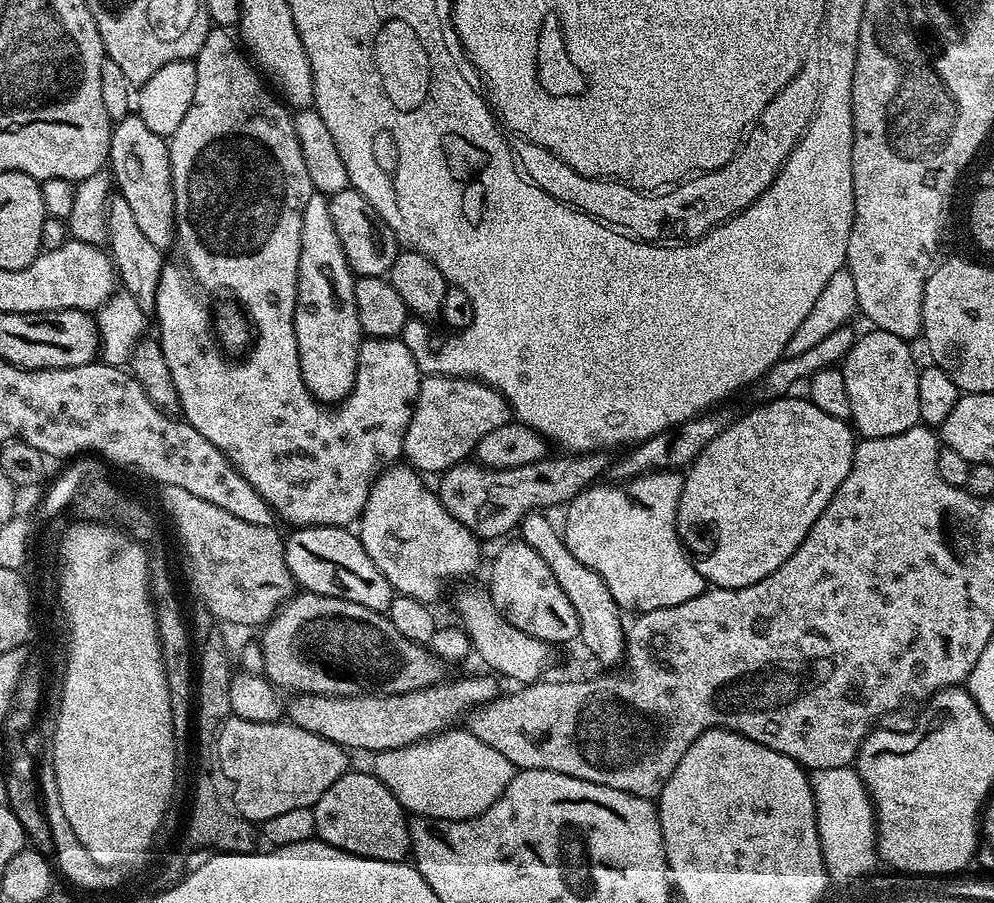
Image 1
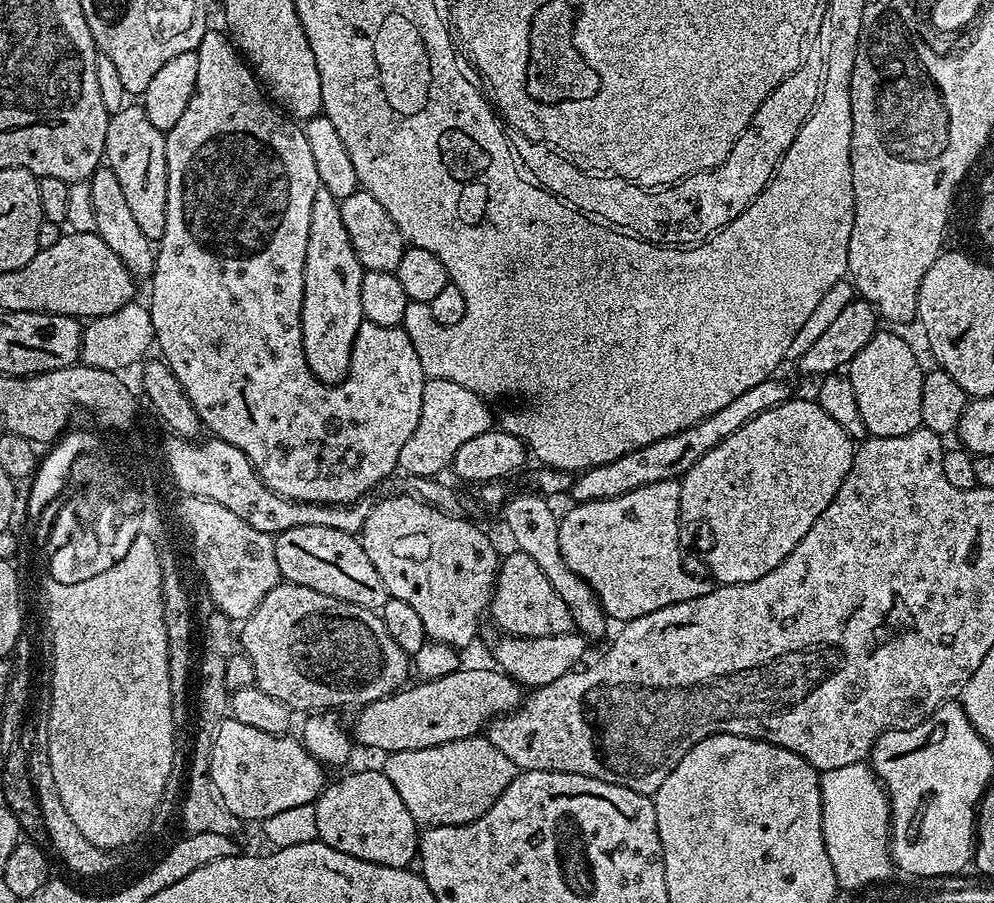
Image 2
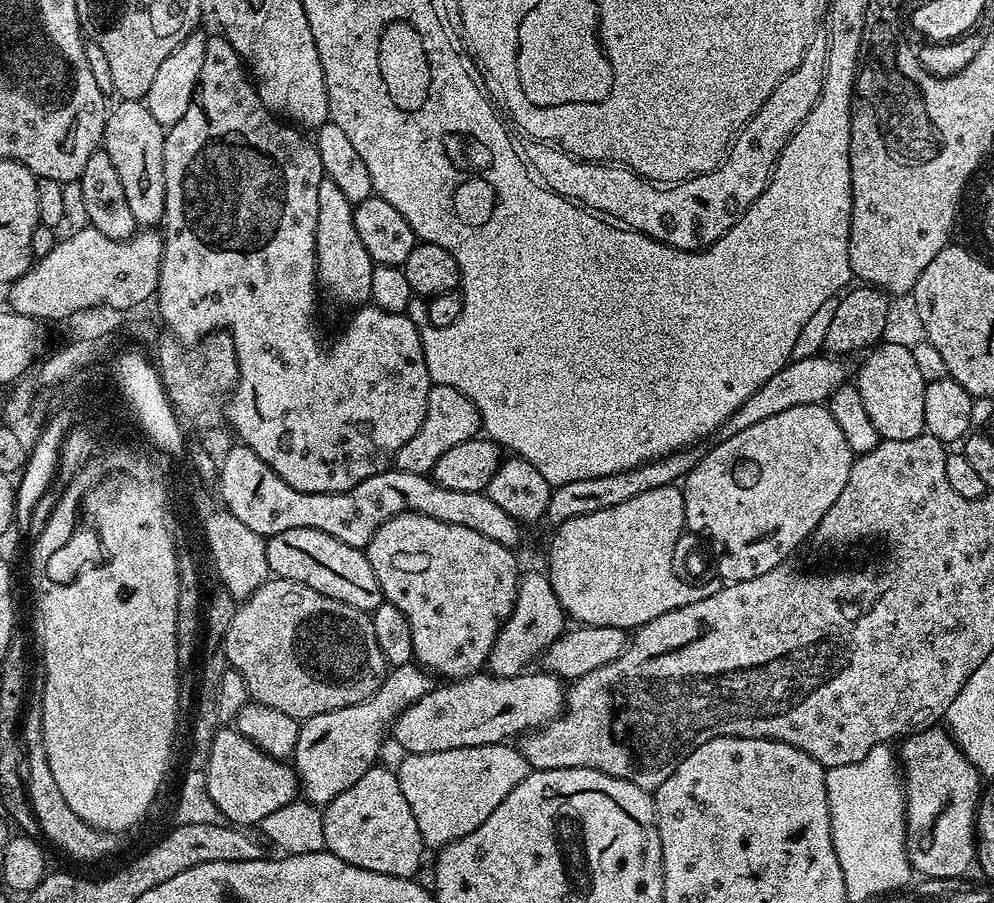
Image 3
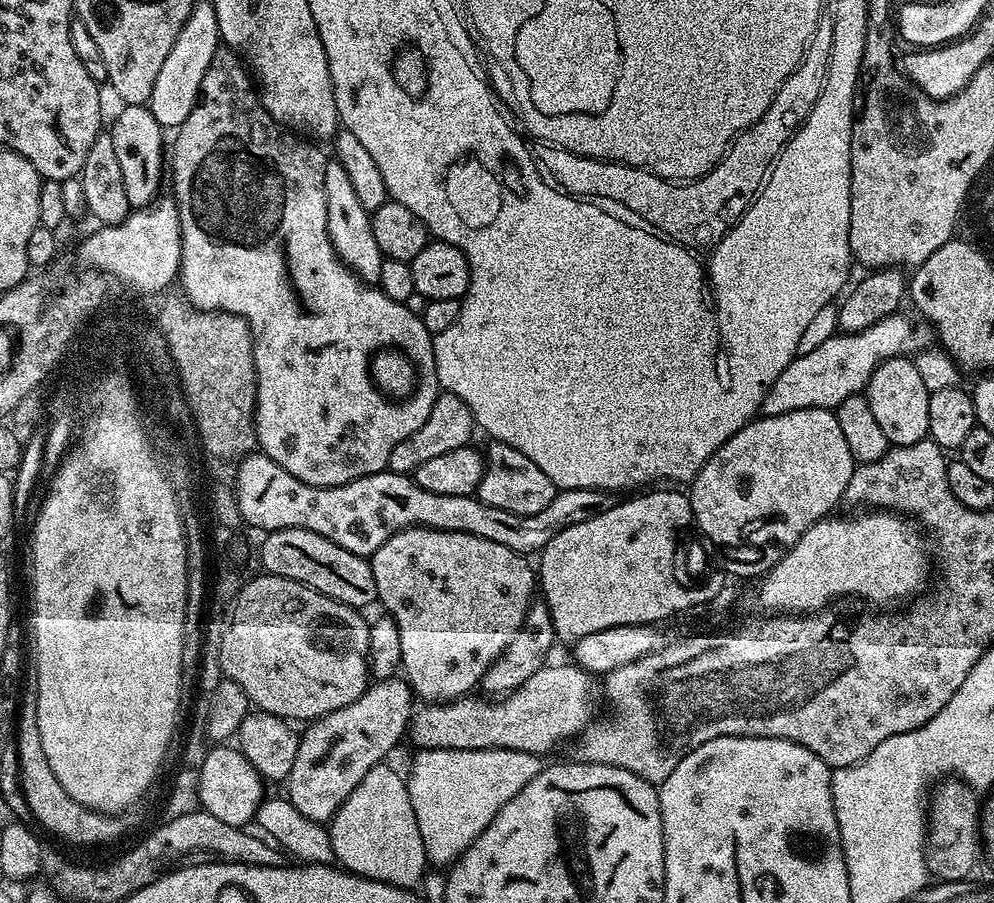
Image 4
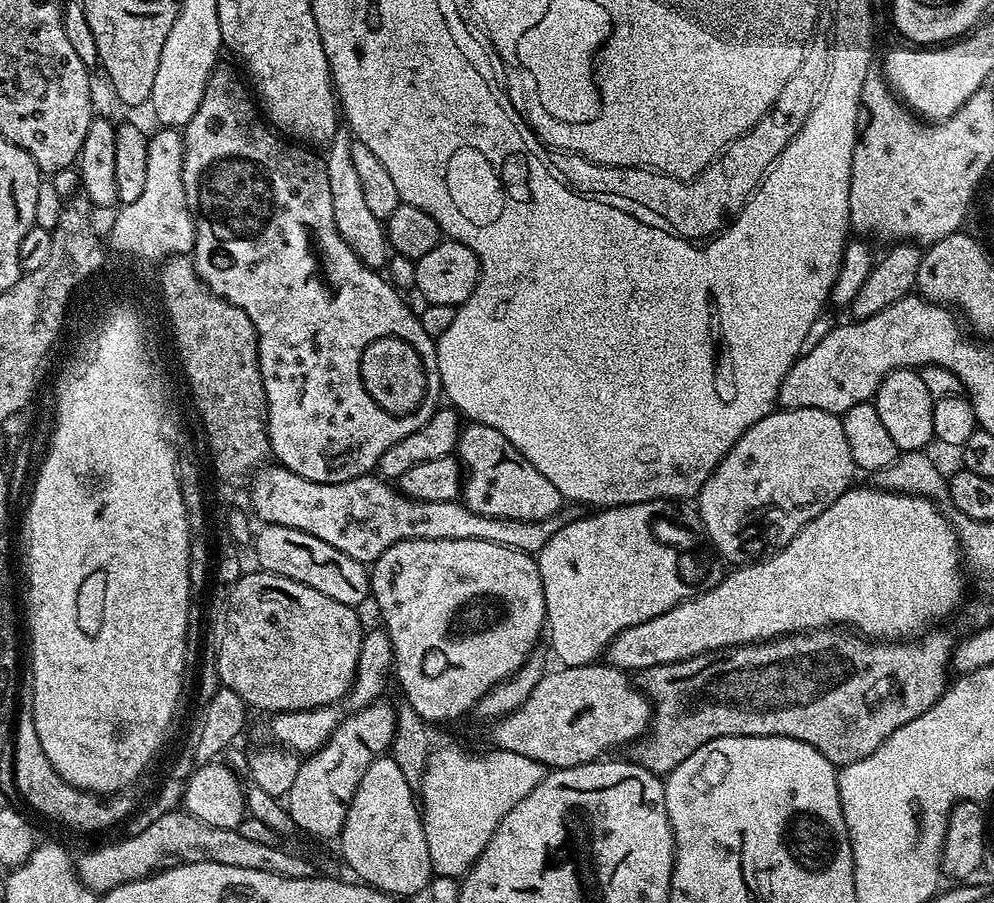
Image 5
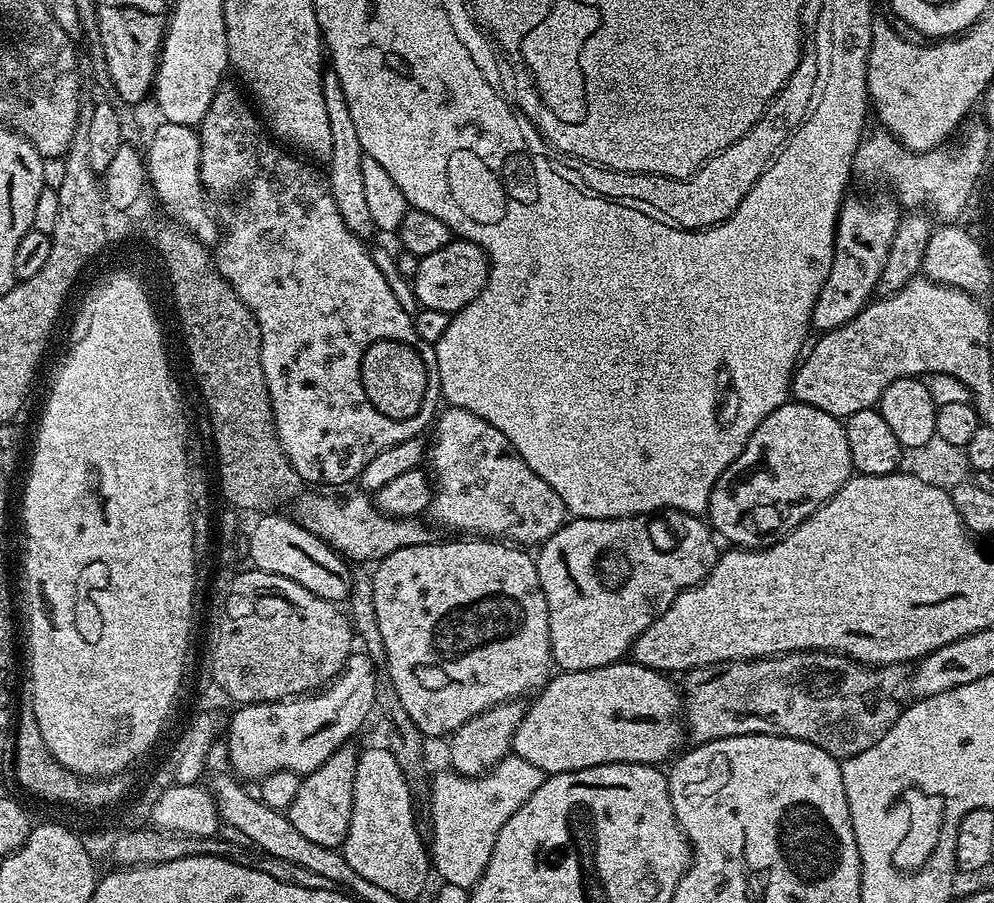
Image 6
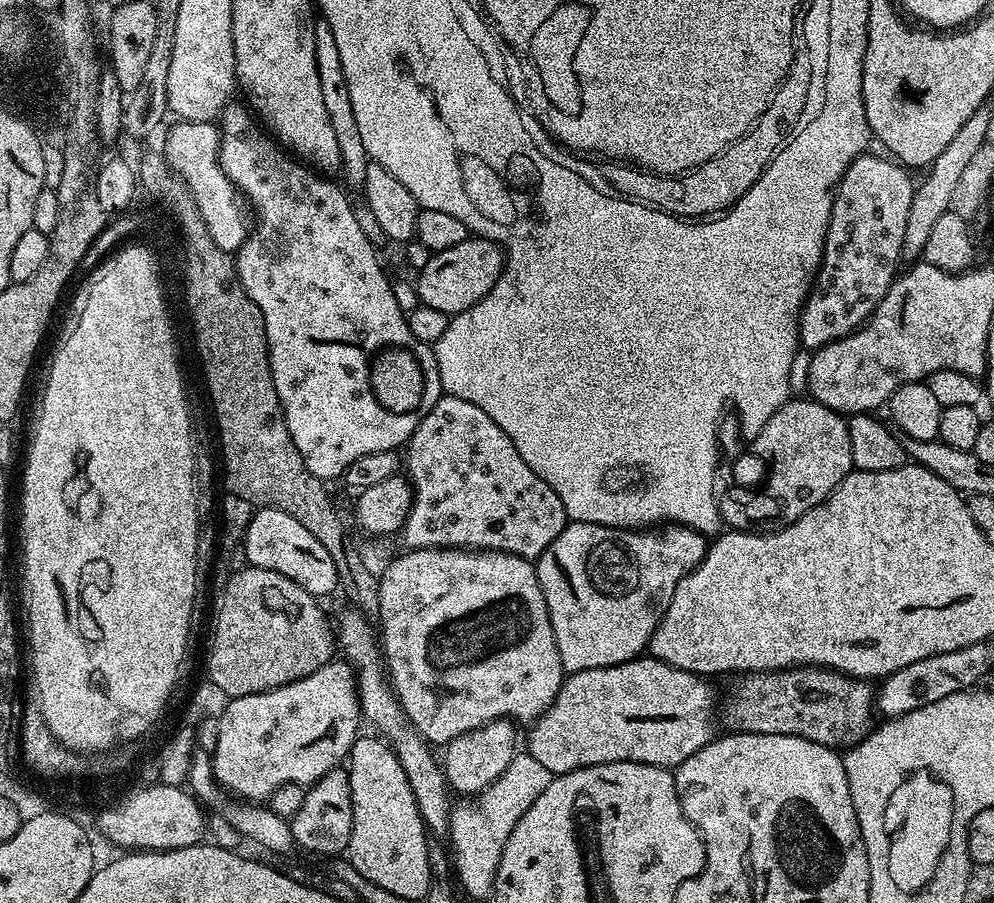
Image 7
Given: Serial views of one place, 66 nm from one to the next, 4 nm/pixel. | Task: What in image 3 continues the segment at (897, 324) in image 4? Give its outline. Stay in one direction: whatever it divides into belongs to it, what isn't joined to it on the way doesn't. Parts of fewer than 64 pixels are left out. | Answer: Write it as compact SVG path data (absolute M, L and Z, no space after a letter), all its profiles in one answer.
M829 354L792 360L785 368L778 370L774 378L762 382L762 386L758 386L758 390L754 390L754 394L750 394L750 398L746 398L746 402L742 402L742 406L738 406L738 410L734 410L730 418L726 418L718 433L719 439L730 438L746 430L746 426L754 426L754 422L762 422L762 418L770 418L770 414L782 414L782 410L790 410L790 406L824 404L830 393L840 384L845 383L843 362L845 362L843 359Z

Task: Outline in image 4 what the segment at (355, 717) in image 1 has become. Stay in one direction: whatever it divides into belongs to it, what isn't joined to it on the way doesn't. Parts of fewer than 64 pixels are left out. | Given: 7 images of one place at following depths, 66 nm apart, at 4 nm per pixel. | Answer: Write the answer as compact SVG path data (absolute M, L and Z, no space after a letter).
M572 662L552 667L538 670L538 674L526 678L523 686L508 696L485 698L480 694L469 694L459 696L457 700L428 702L420 706L424 708L417 707L410 721L410 740L412 736L417 749L505 748L543 757L544 752L554 751L563 740L571 741L592 723L596 692L598 696L593 673Z

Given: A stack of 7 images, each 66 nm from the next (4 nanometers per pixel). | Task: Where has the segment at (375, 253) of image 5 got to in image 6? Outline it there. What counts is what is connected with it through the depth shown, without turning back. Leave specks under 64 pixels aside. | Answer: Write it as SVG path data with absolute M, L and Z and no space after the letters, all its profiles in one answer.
M325 71L322 78L322 98L326 98L326 115L330 121L331 149L326 157L326 179L330 186L330 194L334 194L334 202L342 220L348 229L358 237L368 238L374 232L370 210L366 207L364 178L362 178L362 158L364 147L358 142L358 126L354 126L352 105L346 102L346 94L342 90L342 82L338 82L338 74Z

